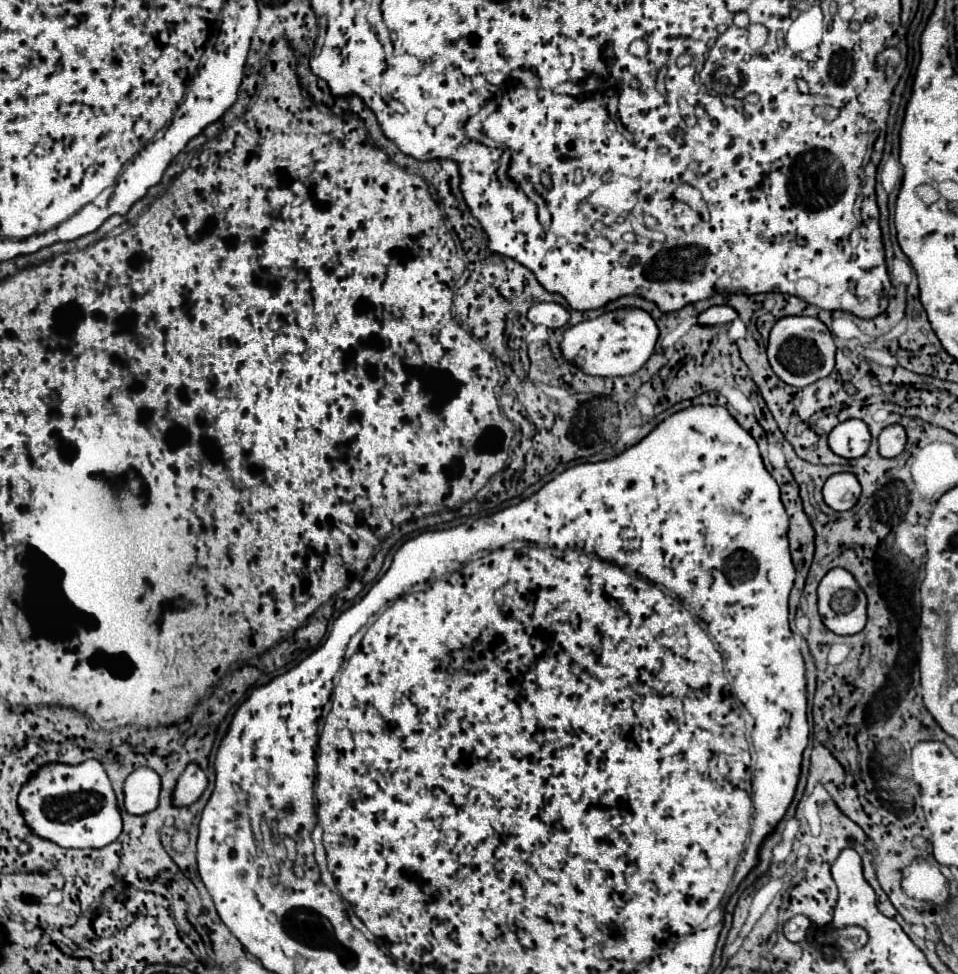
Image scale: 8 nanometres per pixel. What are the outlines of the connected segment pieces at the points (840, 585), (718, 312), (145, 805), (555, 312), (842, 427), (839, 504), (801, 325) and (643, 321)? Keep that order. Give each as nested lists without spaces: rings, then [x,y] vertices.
[[[832,568],[820,580],[818,610],[824,626],[836,634],[856,634],[866,624],[866,596],[844,568]]]
[[[712,306],[708,310],[704,310],[698,316],[698,324],[700,326],[716,326],[716,324],[728,324],[736,318],[736,310],[730,306]]]
[[[150,768],[134,770],[124,782],[124,808],[128,814],[146,814],[156,808],[160,778]]]
[[[538,302],[528,310],[528,320],[546,328],[562,328],[568,324],[568,312],[556,302]]]
[[[862,420],[840,422],[828,436],[828,444],[834,454],[842,458],[860,458],[868,452],[870,432]]]
[[[850,472],[834,474],[824,484],[824,502],[836,512],[850,510],[858,502],[858,498],[860,498],[860,482]]]
[[[784,316],[780,318],[772,332],[768,342],[768,360],[776,376],[796,388],[804,388],[820,378],[826,378],[834,370],[834,340],[828,330],[828,326],[810,316]]]
[[[620,308],[604,312],[594,320],[580,322],[566,328],[560,342],[564,360],[576,364],[582,372],[592,376],[628,376],[638,372],[652,356],[658,340],[658,328],[648,312],[640,308]]]

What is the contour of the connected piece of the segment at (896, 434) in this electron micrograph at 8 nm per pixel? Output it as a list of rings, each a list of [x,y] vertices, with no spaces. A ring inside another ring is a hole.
[[[900,424],[884,428],[878,436],[878,444],[880,444],[880,456],[884,456],[884,458],[898,456],[904,450],[904,444],[906,444],[904,428]]]

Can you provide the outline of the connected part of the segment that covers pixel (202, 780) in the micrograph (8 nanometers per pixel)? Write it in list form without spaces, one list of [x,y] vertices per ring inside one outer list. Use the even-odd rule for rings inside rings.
[[[188,764],[188,768],[182,772],[182,776],[176,782],[174,794],[172,794],[172,804],[174,806],[190,806],[194,804],[200,794],[204,792],[208,784],[206,774],[200,770],[198,764]]]

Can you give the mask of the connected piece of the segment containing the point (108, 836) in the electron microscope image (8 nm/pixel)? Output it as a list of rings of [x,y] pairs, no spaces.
[[[88,760],[76,766],[44,764],[18,794],[18,808],[32,834],[64,848],[102,848],[122,832],[122,818],[114,790],[100,762]]]

